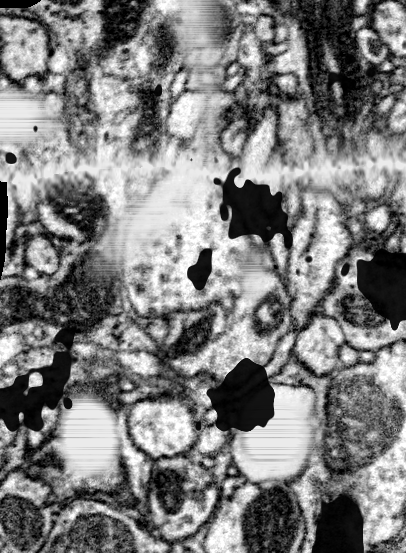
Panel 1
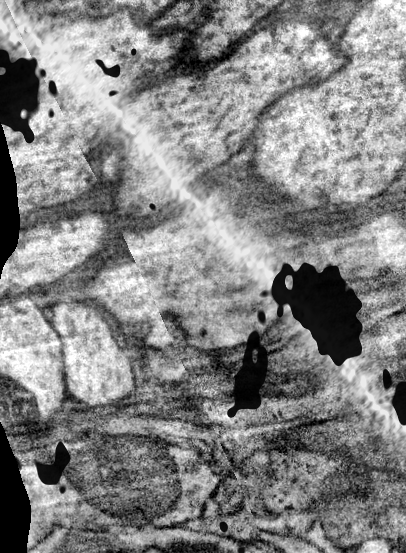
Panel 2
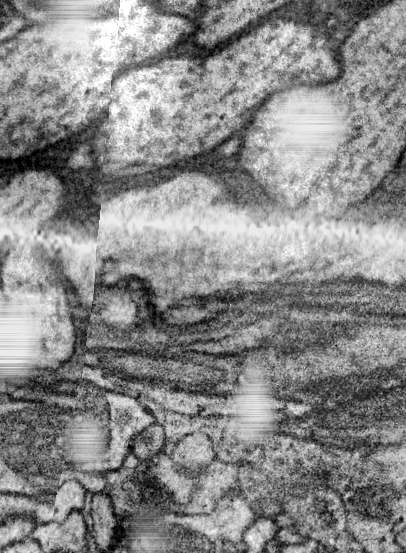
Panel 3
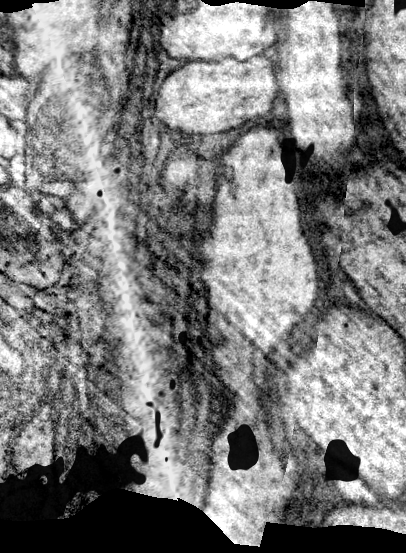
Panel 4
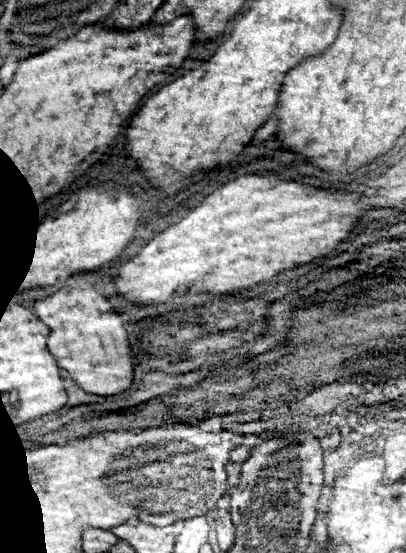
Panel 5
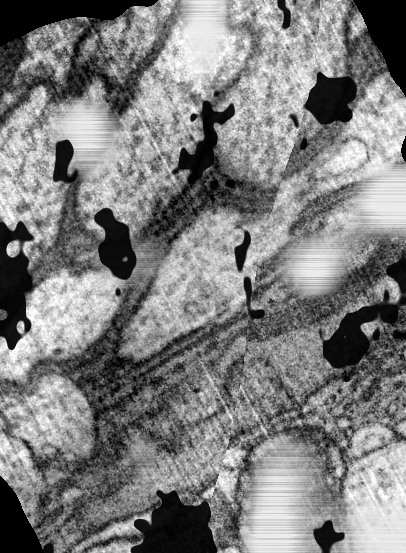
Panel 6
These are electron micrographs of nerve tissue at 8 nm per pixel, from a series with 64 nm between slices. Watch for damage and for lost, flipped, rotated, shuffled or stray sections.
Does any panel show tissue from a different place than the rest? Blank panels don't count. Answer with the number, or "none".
1

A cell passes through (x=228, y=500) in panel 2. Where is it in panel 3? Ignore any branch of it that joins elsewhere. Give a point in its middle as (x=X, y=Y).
(x=151, y=442)

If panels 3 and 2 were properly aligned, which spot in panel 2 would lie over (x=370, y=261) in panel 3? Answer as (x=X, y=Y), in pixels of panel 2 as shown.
(x=388, y=240)

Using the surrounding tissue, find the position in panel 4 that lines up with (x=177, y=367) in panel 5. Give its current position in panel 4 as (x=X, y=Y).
(x=166, y=167)

